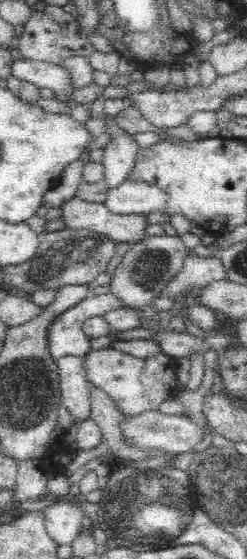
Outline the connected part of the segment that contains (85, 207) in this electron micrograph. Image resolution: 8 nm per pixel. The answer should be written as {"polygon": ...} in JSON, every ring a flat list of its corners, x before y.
{"polygon":[[74,196,61,206,66,227,76,230,90,230,110,237,114,242,134,245,146,236,145,229,150,225,144,215,118,215,110,213,103,203,90,203]]}

